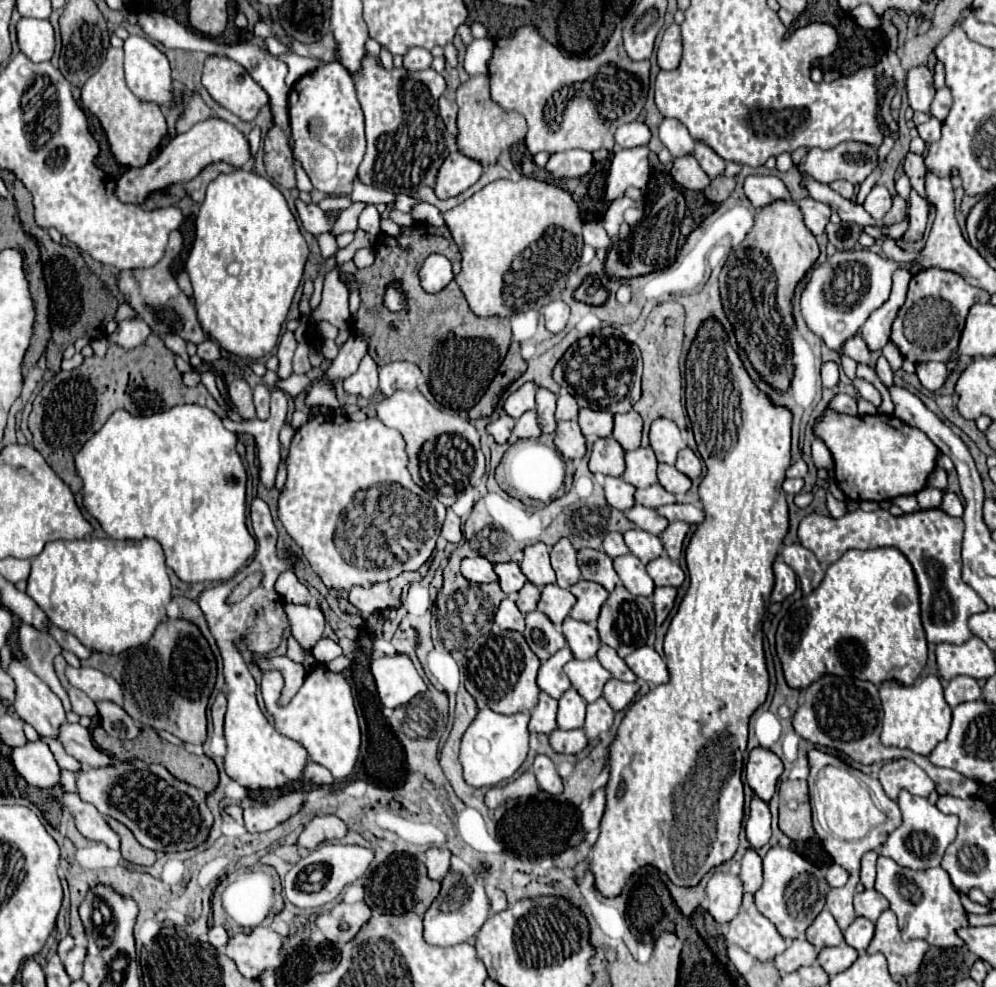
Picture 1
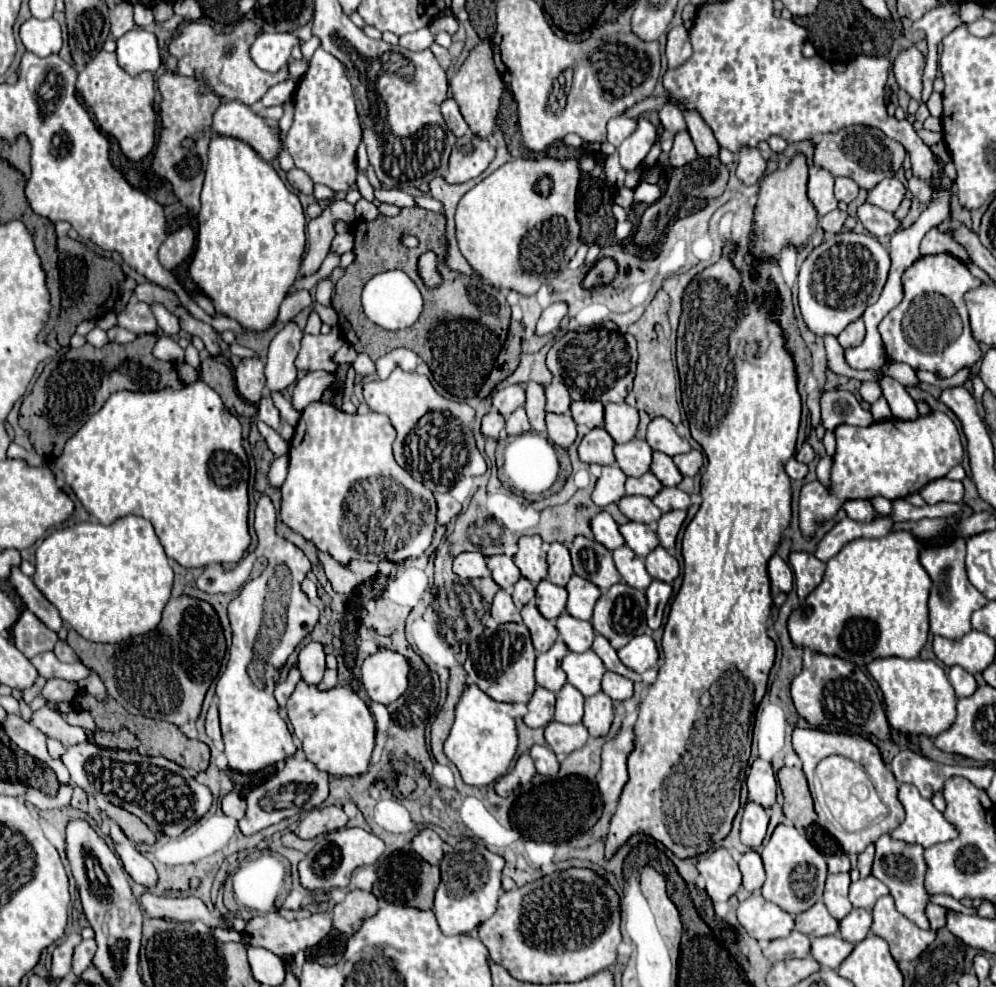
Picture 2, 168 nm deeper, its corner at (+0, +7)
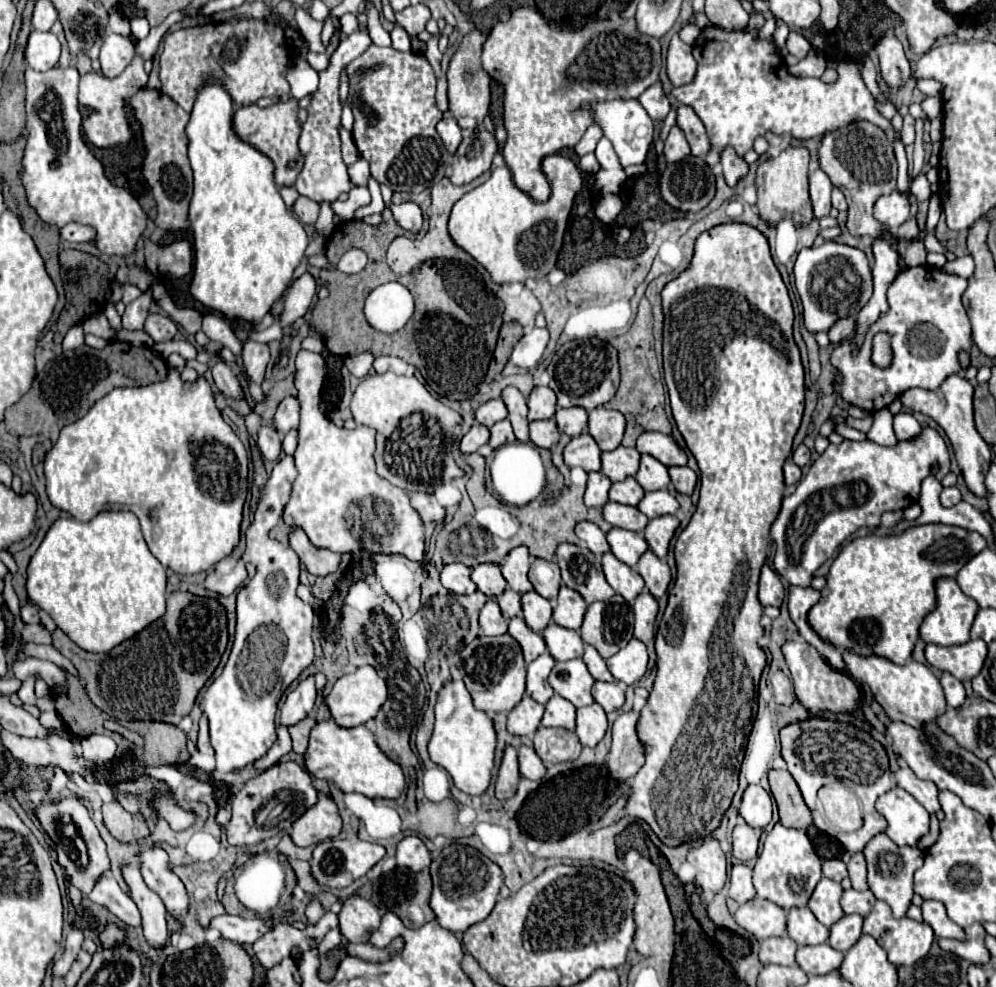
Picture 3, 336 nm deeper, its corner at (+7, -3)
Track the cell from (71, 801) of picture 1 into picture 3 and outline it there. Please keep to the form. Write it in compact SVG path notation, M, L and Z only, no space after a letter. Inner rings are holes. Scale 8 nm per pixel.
M123 864L121 874L129 886L129 894L137 908L141 910L143 918L143 934L149 940L149 944L161 948L169 940L169 930L165 924L165 906L163 900L143 882L139 866Z

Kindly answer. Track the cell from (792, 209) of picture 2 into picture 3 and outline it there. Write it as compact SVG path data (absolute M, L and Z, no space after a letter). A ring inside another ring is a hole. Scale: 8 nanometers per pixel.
M801 146L785 148L777 158L771 158L757 168L757 208L759 216L775 228L779 220L789 218L797 226L807 226L813 218L813 208L807 190L807 166L809 166L809 152Z

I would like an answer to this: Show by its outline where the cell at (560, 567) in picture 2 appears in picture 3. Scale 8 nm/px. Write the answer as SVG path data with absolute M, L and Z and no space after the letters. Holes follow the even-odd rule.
M535 558L531 562L529 580L531 580L535 592L539 592L543 598L553 602L559 594L559 588L561 588L561 570L555 562Z

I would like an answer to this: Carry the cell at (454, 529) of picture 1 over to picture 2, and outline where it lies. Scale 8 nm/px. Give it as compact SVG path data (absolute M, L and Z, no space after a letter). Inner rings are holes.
M436 492L434 498L436 498L436 504L438 504L438 524L444 524L446 526L452 518L458 516L458 512L460 512L462 506L450 494Z

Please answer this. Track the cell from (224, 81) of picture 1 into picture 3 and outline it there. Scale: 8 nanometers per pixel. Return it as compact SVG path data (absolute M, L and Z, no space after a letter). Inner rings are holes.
M241 20L235 24L205 24L197 28L181 28L167 34L161 54L161 92L173 98L185 112L191 112L199 82L207 74L215 74L231 100L241 106L255 104L263 96L289 96L289 82L285 80L289 56L285 48L283 30L271 28L259 20Z

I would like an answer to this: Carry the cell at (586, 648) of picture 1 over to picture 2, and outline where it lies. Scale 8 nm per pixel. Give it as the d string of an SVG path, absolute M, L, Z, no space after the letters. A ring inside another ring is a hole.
M560 614L556 620L556 628L560 638L568 646L570 652L586 652L594 640L594 628L590 622L572 618L570 614Z

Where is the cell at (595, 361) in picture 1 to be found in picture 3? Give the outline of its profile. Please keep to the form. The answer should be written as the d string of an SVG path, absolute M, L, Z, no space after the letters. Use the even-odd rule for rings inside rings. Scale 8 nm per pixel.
M591 338L591 340L565 342L551 358L547 374L551 376L549 388L557 394L559 408L581 406L585 410L593 410L597 406L611 402L611 398L619 388L621 368L619 368L617 350L599 338Z

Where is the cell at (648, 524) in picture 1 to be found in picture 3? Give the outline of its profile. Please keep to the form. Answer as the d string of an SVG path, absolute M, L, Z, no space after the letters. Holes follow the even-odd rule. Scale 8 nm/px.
M607 502L603 508L603 516L609 524L613 524L617 528L633 530L633 532L641 532L649 522L649 518L645 514L639 514L639 510L635 510L635 506L617 504L617 502Z

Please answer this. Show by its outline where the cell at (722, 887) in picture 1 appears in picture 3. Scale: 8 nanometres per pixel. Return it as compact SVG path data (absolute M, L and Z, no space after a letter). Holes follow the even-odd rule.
M705 838L699 848L693 848L687 860L695 866L695 884L705 894L719 894L727 882L725 854L717 840Z

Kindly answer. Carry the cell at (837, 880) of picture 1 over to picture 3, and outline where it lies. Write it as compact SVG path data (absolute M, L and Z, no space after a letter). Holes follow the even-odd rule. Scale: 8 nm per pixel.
M825 860L823 862L823 876L825 878L831 878L835 882L841 882L845 876L847 876L847 866L843 864L843 860Z

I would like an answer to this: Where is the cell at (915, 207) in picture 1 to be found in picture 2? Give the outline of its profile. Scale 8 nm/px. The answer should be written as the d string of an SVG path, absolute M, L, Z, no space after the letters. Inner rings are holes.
M912 176L912 178L908 180L908 190L910 190L910 192L912 192L920 202L930 202L932 188L930 188L930 184L928 184L928 182L924 182L924 180L920 180L920 178Z

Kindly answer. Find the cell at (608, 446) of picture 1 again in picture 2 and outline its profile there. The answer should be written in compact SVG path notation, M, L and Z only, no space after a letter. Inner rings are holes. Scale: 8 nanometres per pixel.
M594 428L590 430L580 446L578 446L578 456L582 462L586 464L614 464L614 440L610 438L610 434L604 428Z

